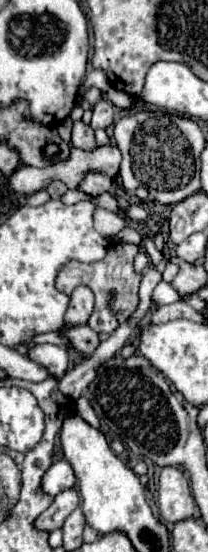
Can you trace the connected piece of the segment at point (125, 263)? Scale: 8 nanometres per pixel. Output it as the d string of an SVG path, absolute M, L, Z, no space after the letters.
M111 244L107 250L107 256L99 262L91 264L81 264L81 262L69 262L61 268L57 276L57 288L63 294L71 294L77 286L87 286L95 294L95 310L89 318L89 326L95 332L107 332L111 334L121 322L125 322L137 308L139 304L139 284L141 284L141 274L133 270L133 258L137 256L139 246L135 244Z

